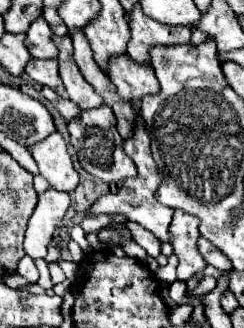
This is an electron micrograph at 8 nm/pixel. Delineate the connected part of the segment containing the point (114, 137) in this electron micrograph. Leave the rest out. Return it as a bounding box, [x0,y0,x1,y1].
[68,105,136,181]

